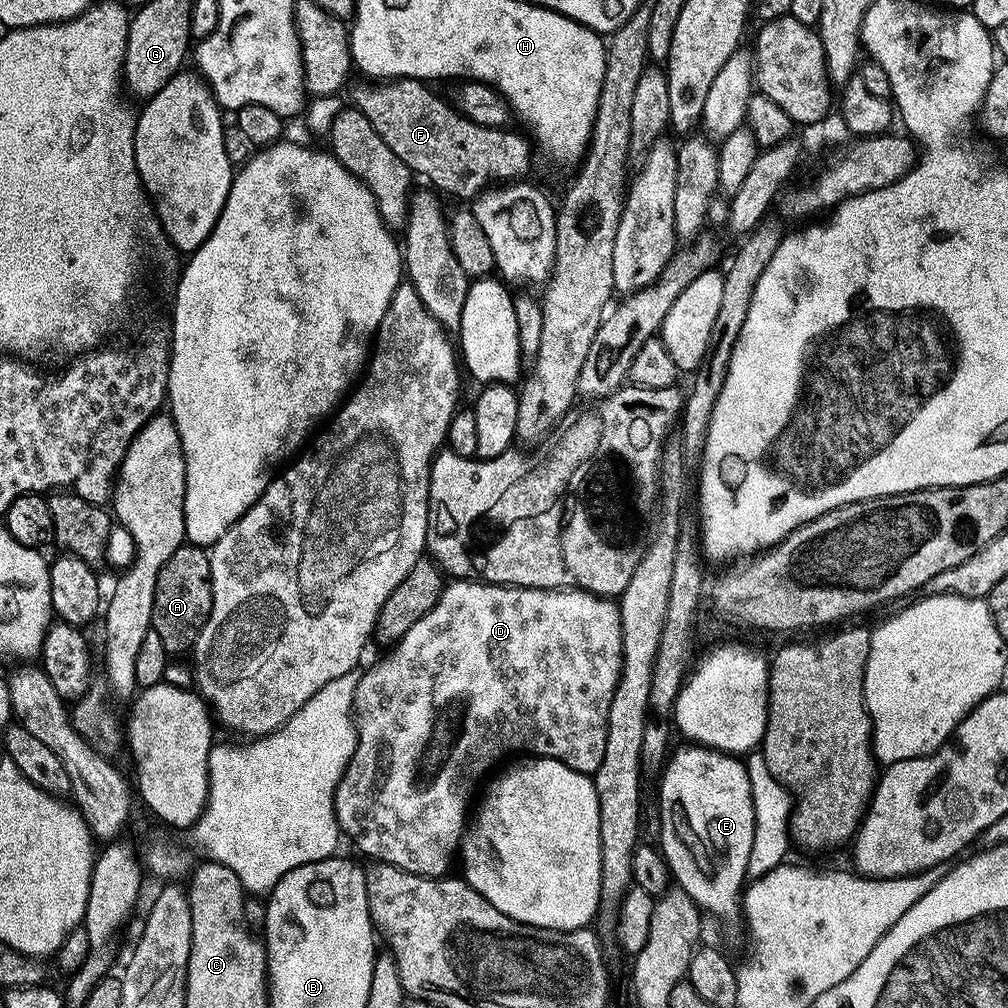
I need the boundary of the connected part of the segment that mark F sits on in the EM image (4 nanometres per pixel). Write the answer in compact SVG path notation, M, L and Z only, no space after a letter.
M397 78L360 83L364 84L351 85L351 103L370 120L382 141L409 170L419 179L429 180L437 193L468 202L493 182L516 182L527 177L529 141L523 135L470 122L449 103L439 100L423 80Z

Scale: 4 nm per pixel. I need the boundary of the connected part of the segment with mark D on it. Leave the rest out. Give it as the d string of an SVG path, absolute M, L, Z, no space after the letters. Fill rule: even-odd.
M456 578L445 587L444 593L440 595L434 607L429 610L425 616L418 618L418 622L414 622L414 626L410 626L410 630L406 630L404 637L401 638L401 640L397 640L394 647L389 652L392 653L390 653L385 660L378 661L368 673L363 673L363 675L360 676L360 681L356 687L354 702L352 703L354 709L354 723L356 726L356 749L352 757L348 759L348 769L344 771L344 777L340 779L340 784L336 788L336 821L340 823L341 833L343 833L347 839L349 836L349 838L368 855L368 858L372 860L381 860L387 864L393 864L402 870L413 872L416 876L431 876L433 878L443 877L445 873L447 873L444 871L452 864L452 855L454 855L455 852L457 855L458 849L461 847L464 838L466 821L469 819L468 799L471 798L472 791L475 790L476 783L480 780L480 775L482 775L483 772L490 771L491 768L503 758L504 752L524 751L528 752L524 754L535 754L537 757L546 760L560 760L563 764L570 766L574 770L589 774L596 773L601 765L602 756L606 749L607 716L610 710L611 698L615 692L615 688L619 684L620 673L623 670L622 626L620 625L620 609L615 599L596 596L593 592L586 592L583 590L518 588L500 584L485 584L476 578Z

